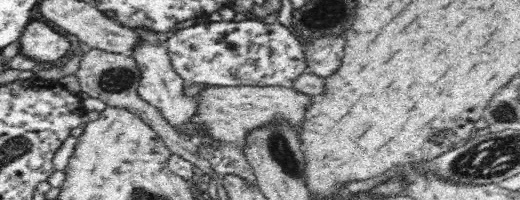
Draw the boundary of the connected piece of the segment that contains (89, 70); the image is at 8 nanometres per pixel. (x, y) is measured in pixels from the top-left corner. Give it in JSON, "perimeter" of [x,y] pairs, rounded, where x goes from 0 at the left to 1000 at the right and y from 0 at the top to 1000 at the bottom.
{"perimeter":[[[175,245],[156,280],[150,350],[140,375],[154,425],[154,455],[167,465],[173,490],[190,495],[204,530],[242,545],[256,575],[273,590],[277,615],[285,620],[313,695],[331,770],[360,795],[365,815],[388,845],[390,865],[400,865],[406,885],[413,885],[419,900],[419,920],[425,920],[425,875],[415,870],[408,850],[404,810],[388,790],[385,760],[377,750],[377,705],[338,660],[335,630],[323,615],[323,600],[300,540],[269,495],[262,455],[269,405],[269,350],[250,265],[212,265],[210,255]]]}

